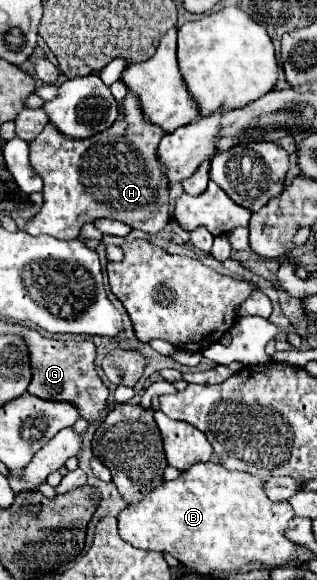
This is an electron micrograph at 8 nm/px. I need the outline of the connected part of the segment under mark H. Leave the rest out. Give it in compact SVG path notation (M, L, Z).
M132 92L124 98L116 122L86 140L64 136L48 122L30 142L30 166L44 180L44 204L24 230L32 236L48 234L58 240L74 240L80 228L96 218L118 220L146 234L164 230L170 220L170 188L164 164L156 156L156 148L164 136L166 132L158 124L146 120Z

